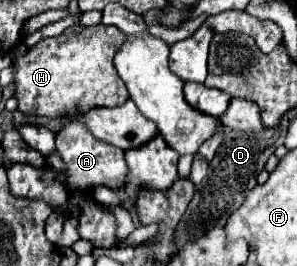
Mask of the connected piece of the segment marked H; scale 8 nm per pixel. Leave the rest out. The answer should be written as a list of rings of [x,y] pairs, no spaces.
[[[102,23],[94,27],[84,25],[72,25],[58,37],[48,37],[38,41],[24,57],[18,57],[16,63],[16,99],[18,109],[26,115],[46,115],[46,117],[62,117],[66,111],[72,111],[74,107],[82,107],[84,111],[92,107],[116,107],[128,101],[128,91],[124,81],[118,77],[118,71],[114,67],[114,55],[118,53],[118,47],[126,41],[126,35],[118,31],[118,27],[106,27]]]

